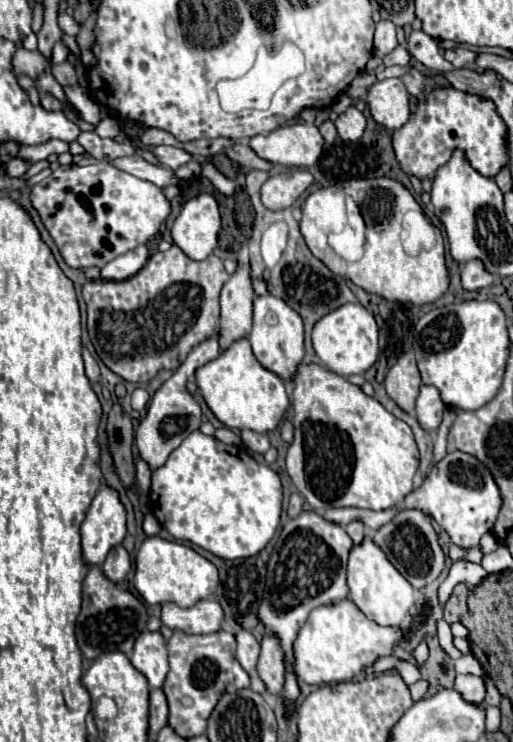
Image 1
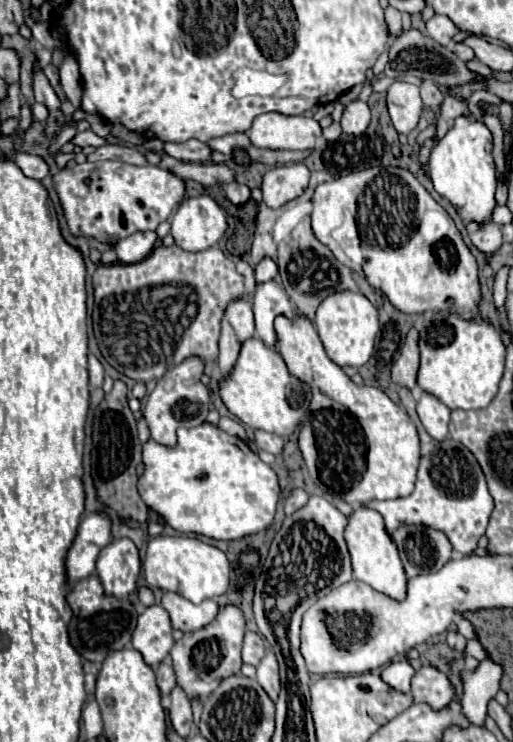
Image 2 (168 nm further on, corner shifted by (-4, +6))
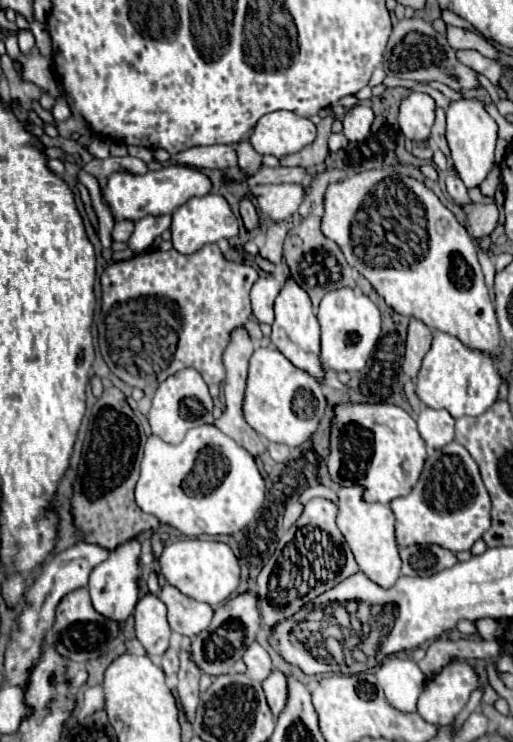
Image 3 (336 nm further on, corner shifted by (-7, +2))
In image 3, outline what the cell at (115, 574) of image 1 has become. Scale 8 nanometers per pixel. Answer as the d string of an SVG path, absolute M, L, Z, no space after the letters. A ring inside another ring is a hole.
M137 540L123 542L89 576L89 594L91 594L93 608L101 616L105 616L109 620L115 620L119 626L123 626L127 622L127 618L133 614L133 608L135 608L135 604L139 600L139 588L137 588L139 552L141 552L141 546L139 546Z

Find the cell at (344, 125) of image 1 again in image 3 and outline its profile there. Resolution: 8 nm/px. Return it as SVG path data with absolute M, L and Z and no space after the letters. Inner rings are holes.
M355 104L343 118L343 134L349 142L361 142L367 138L373 124L373 110L367 104Z

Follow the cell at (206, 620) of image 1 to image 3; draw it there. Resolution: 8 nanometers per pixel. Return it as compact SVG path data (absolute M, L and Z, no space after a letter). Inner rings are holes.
M165 584L161 588L159 598L167 606L167 620L173 632L183 636L195 636L203 632L213 616L213 608L205 602L197 602L185 594L181 594L175 586Z

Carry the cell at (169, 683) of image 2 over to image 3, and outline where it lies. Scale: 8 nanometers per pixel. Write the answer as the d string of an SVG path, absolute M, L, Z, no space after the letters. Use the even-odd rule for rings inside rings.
M169 648L163 656L161 656L161 668L165 674L175 674L179 670L179 656L175 648Z

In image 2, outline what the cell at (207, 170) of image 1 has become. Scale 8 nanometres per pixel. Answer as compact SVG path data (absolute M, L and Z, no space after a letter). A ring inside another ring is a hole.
M240 182L226 184L224 192L226 192L226 196L230 198L232 204L244 204L250 198L250 188L246 184L240 184Z

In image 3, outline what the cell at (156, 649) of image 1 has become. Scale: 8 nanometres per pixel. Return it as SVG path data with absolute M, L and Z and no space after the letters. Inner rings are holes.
M145 594L135 606L135 632L149 656L161 656L169 648L171 628L165 614L167 608L155 594Z

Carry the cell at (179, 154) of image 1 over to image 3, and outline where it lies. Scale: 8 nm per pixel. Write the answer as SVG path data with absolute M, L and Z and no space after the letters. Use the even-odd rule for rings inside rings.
M197 146L175 156L177 162L193 168L231 168L237 166L235 146Z

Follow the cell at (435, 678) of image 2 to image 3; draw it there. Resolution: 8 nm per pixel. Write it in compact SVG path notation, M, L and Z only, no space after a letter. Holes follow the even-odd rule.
M453 660L439 674L431 676L425 682L425 688L419 696L417 712L425 722L429 722L433 726L451 724L455 720L455 716L463 710L463 706L469 702L469 696L477 686L479 686L479 676L475 674L475 670L465 660Z

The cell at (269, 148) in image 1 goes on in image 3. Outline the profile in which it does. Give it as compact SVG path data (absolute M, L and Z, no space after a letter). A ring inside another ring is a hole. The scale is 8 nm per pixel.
M277 110L259 118L251 146L259 154L273 154L277 158L299 152L303 146L315 140L315 124L309 118L297 116L295 112Z

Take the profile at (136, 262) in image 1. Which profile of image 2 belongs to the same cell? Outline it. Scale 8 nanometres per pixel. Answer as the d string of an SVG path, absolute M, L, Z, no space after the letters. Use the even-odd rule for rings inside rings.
M136 232L126 240L120 240L114 250L122 264L136 264L142 262L154 248L156 232Z

